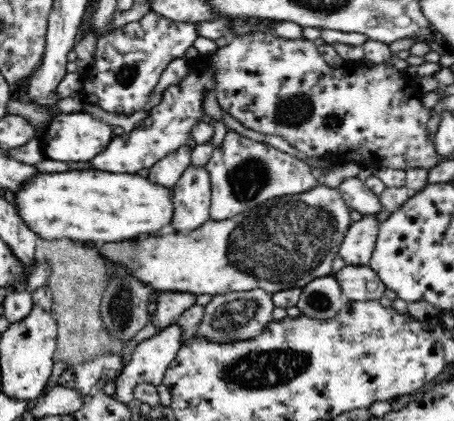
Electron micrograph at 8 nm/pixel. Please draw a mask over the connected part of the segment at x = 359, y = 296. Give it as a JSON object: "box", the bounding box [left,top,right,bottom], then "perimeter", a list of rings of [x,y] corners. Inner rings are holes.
{"box":[332,264,387,301],"perimeter":[[[368,264],[346,265],[332,276],[338,281],[345,301],[379,301],[387,289]]]}

